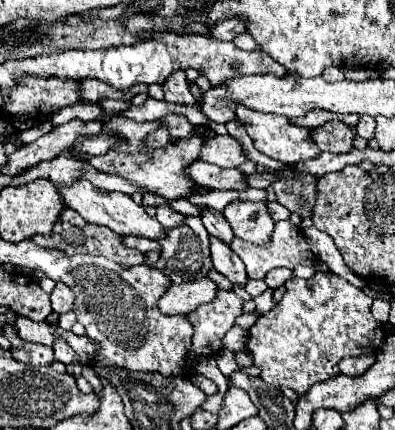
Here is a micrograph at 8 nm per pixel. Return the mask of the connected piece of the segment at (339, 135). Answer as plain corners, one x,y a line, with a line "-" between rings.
329,120
323,126
313,128
311,138
319,146
319,150
327,150
327,152
335,152
335,154
347,154
353,150
355,132
353,132
351,124
345,124
339,120

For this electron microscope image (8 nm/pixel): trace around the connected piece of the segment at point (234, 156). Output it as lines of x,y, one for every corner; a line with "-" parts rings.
229,134
205,138
203,148
199,152
199,160
215,164
219,168
237,168
245,162
245,158
241,156
241,146

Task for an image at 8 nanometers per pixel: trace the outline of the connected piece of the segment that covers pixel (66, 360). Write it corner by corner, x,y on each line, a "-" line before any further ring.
57,338
51,348
53,348
53,352
55,352
55,360
59,360
59,362
63,362
63,364
71,364
71,362
73,362
75,352
73,352
73,348
71,348
65,340

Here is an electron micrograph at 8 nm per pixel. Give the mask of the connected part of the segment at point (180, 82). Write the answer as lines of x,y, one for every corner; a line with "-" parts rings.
183,70
173,72
165,82
163,82
163,92
165,92
165,100
167,102
175,102
175,104
191,104
193,106
193,94
189,92
189,84
185,78

